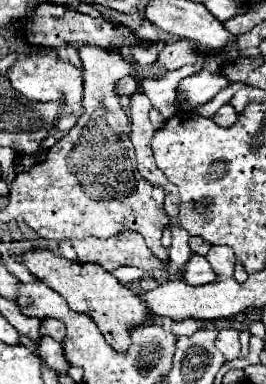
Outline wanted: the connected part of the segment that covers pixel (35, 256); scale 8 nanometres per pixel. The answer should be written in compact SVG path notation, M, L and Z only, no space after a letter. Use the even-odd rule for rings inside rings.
M34 249L24 257L24 265L32 275L36 275L50 289L60 293L70 309L90 313L94 317L96 325L100 327L104 339L118 353L126 353L130 349L132 327L150 323L156 319L156 317L152 317L152 313L148 313L148 309L144 309L144 301L140 301L140 297L136 293L132 293L128 287L120 285L108 271L104 271L96 263L68 261L60 255L46 251L46 249Z

